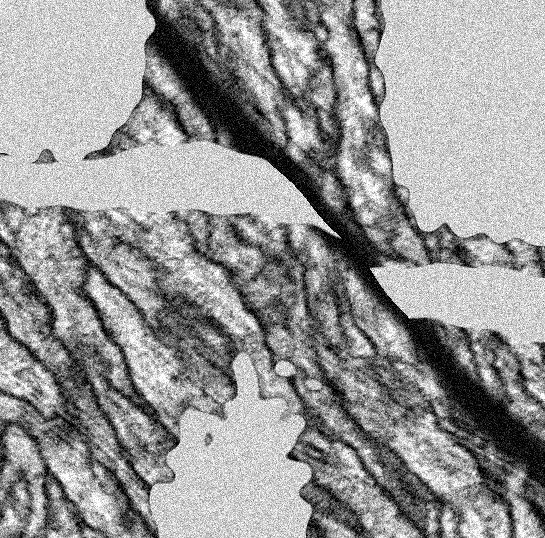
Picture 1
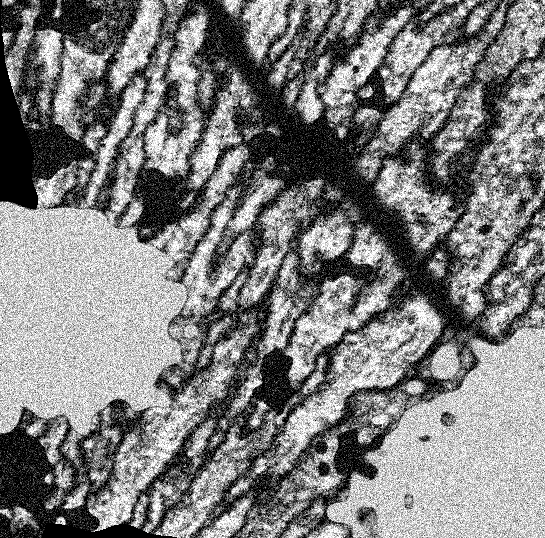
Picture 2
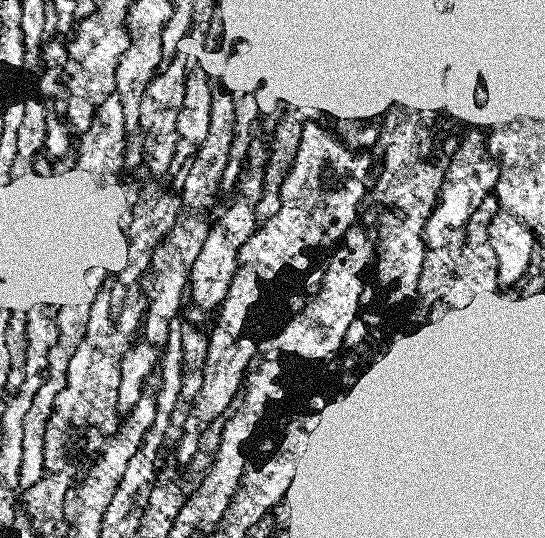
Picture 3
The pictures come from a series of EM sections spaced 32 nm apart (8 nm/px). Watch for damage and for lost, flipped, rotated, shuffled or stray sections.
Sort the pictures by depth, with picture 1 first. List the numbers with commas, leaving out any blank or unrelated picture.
1, 2, 3

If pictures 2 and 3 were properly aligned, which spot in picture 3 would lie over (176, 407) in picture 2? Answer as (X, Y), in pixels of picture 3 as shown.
(112, 444)

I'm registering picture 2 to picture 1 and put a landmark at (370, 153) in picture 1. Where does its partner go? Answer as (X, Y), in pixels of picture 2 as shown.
(169, 118)

